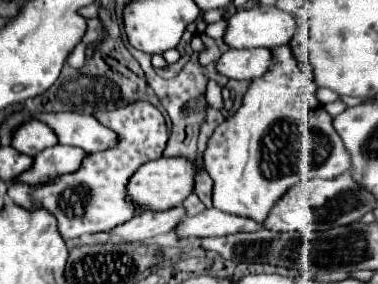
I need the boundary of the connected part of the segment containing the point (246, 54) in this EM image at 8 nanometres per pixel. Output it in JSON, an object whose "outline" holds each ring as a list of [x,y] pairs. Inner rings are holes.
{"outline":[[[229,49],[221,55],[217,69],[231,79],[253,81],[275,65],[271,49]]]}

